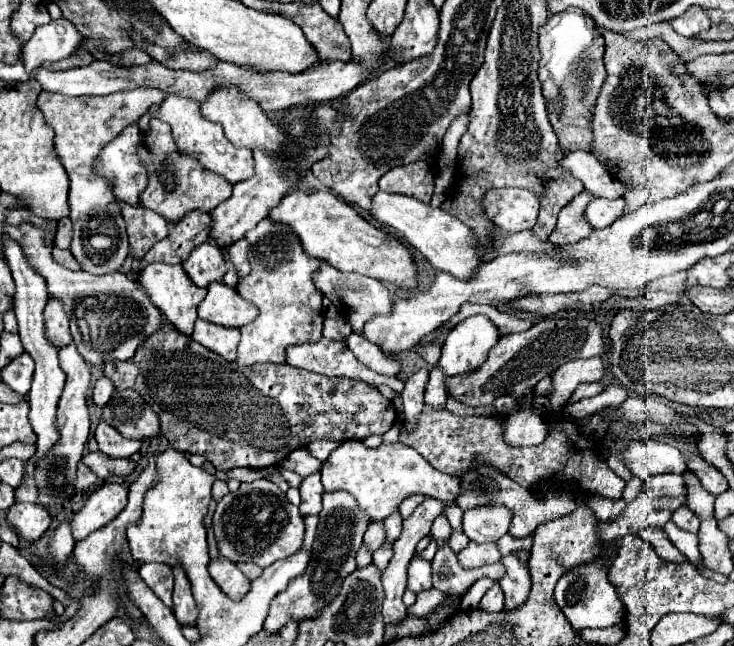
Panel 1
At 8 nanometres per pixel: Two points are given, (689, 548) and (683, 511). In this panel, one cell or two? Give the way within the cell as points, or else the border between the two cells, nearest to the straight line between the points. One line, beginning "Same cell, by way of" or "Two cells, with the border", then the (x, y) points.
Two cells, with the border (672, 519), (673, 523), (676, 523), (676, 526), (678, 526), (678, 528), (688, 531), (692, 534), (698, 533)

